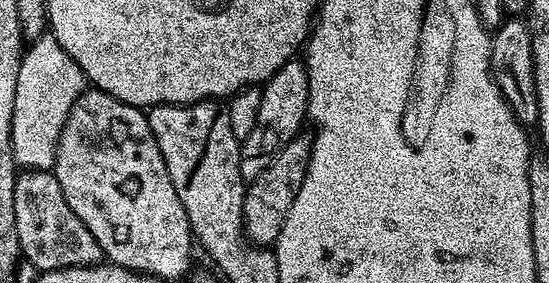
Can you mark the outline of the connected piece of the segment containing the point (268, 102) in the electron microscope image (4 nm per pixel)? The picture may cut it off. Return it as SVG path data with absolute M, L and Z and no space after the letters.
M294 60L283 64L279 72L275 72L260 87L259 116L255 119L255 128L251 128L251 136L241 142L241 175L252 180L287 148L289 141L302 133L301 125L307 122L309 113L309 81L304 61Z

